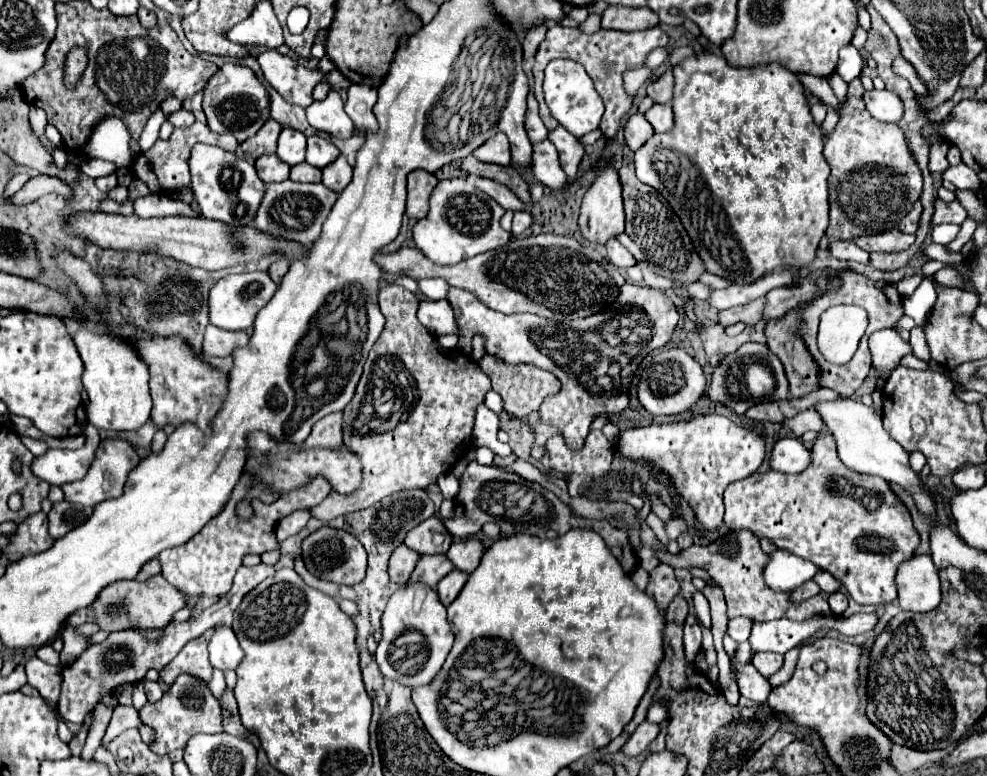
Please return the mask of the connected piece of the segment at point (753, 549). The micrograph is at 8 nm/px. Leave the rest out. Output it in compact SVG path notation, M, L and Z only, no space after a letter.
M646 522L642 524L640 538L642 538L644 546L650 546L656 552L660 562L664 562L672 568L690 568L690 566L704 568L712 576L712 580L716 580L720 584L720 588L724 590L724 598L728 604L728 618L746 616L754 622L770 622L770 620L778 620L778 618L790 618L790 620L802 622L804 618L812 618L816 614L832 614L826 598L820 594L812 596L808 600L802 600L802 602L792 602L790 594L776 594L764 582L762 572L764 572L764 562L768 562L768 554L762 552L758 538L750 530L728 532L726 536L710 542L708 546L692 544L690 548L682 550L678 556L670 554L666 550L666 546L658 542L658 538L654 536L654 532L650 530L650 526Z

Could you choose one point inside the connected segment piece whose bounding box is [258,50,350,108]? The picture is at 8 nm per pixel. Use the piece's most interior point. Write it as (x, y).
(294, 82)

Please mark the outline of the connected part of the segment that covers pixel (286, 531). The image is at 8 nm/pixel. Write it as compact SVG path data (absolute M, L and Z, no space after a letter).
M298 510L298 512L292 512L290 516L282 518L280 524L276 526L276 540L278 542L284 542L288 536L296 534L298 530L302 530L308 520L310 520L308 510Z

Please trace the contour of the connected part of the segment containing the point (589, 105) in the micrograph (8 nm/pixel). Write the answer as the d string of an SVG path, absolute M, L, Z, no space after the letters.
M552 60L546 66L546 76L544 76L544 94L546 94L546 104L552 112L552 116L576 138L596 130L600 126L600 118L604 114L604 104L598 98L594 84L590 76L586 74L584 66L572 60Z

